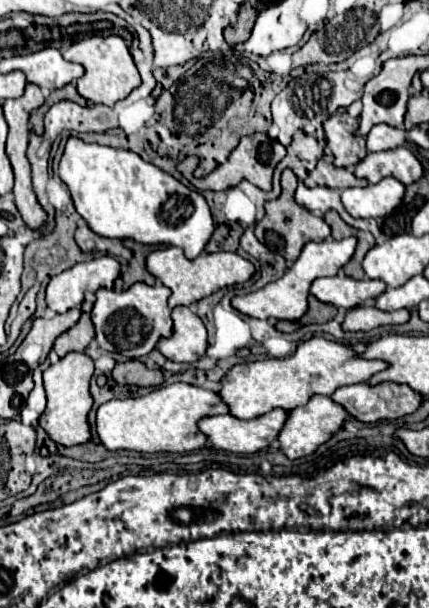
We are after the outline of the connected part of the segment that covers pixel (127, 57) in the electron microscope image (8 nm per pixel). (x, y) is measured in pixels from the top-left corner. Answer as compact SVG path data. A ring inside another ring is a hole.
M90 35L75 41L70 48L62 52L68 62L78 62L84 66L84 76L76 82L78 92L92 104L114 106L118 100L124 100L136 86L140 86L140 74L132 62L132 54L126 42L120 36Z

